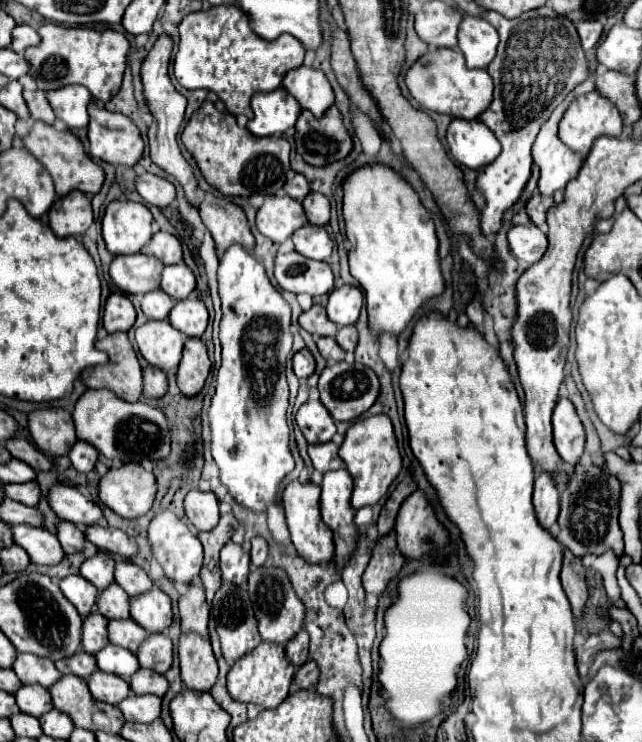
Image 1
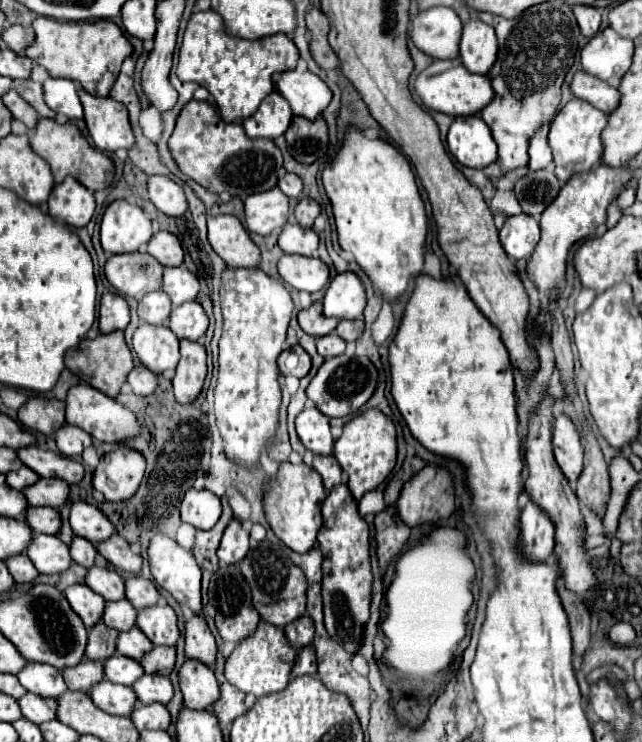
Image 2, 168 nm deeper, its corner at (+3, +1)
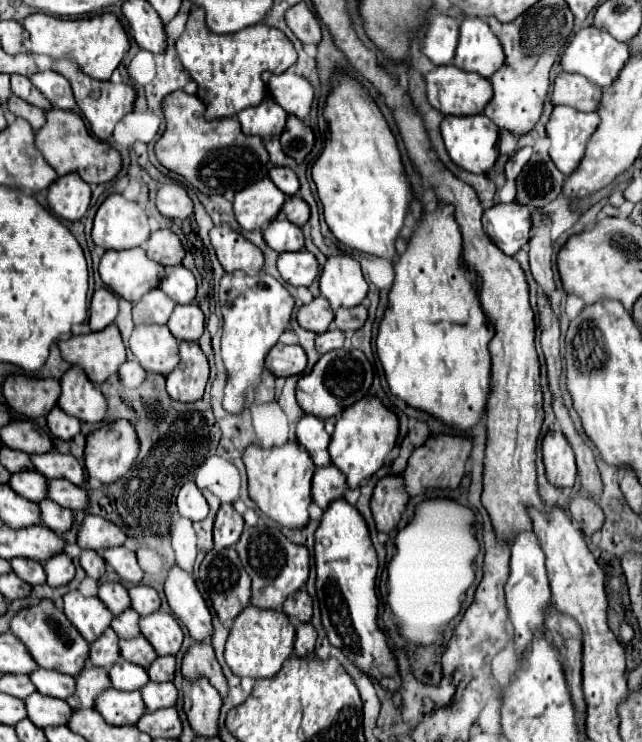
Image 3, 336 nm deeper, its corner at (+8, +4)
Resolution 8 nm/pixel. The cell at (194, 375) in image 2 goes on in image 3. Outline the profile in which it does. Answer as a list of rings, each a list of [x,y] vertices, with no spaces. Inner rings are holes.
[[[180,343],[180,363],[166,377],[166,391],[176,401],[196,401],[204,395],[208,381],[208,361],[198,343]]]

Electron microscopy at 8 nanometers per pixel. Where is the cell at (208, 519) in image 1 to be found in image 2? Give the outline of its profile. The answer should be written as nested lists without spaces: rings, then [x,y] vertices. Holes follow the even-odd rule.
[[[187,490],[181,502],[181,520],[199,530],[209,530],[221,516],[221,500],[209,490]]]

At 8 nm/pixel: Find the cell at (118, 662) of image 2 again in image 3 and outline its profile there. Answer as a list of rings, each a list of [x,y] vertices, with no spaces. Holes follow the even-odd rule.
[[[118,659],[112,669],[110,669],[110,681],[112,687],[120,689],[120,691],[136,691],[140,689],[144,683],[148,683],[148,673],[144,667],[128,663],[124,659]]]

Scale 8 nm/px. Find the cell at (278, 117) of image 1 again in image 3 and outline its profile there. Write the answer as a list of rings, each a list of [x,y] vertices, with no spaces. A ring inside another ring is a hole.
[[[266,97],[260,105],[240,111],[238,121],[246,135],[280,135],[286,125],[286,111],[274,99]]]

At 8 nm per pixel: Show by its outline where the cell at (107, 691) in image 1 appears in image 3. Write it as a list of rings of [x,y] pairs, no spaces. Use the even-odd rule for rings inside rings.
[[[114,687],[102,691],[94,707],[110,725],[134,725],[146,711],[138,691],[120,691]]]

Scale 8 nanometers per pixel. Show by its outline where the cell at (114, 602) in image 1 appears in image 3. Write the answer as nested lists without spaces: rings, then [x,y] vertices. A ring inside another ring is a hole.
[[[134,609],[122,611],[120,615],[116,615],[116,617],[112,619],[112,629],[116,631],[118,637],[122,637],[122,639],[132,639],[134,635],[140,635],[138,619],[140,619],[140,615],[138,615]]]

